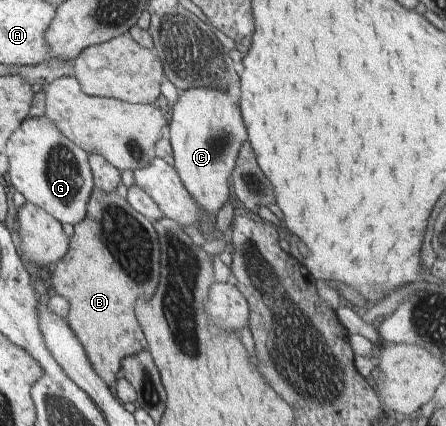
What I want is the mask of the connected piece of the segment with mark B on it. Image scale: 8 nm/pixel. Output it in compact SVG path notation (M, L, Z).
M95 187L86 206L85 220L74 224L67 254L59 260L51 275L52 293L63 296L69 302L67 320L75 336L83 345L93 370L114 389L121 358L133 356L145 349L147 339L135 316L137 300L151 300L159 282L159 237L153 223L141 216L127 200L117 192L103 192Z

